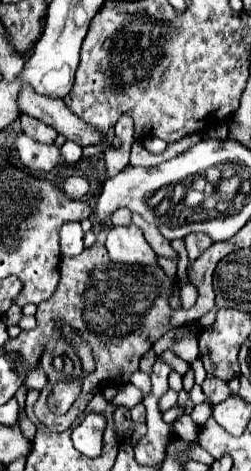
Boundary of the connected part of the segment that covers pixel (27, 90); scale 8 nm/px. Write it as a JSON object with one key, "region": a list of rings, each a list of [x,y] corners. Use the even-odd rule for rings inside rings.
{"region":[[[23,85],[17,95],[17,105],[23,113],[41,119],[43,123],[51,125],[59,135],[63,135],[67,141],[75,141],[81,147],[97,145],[105,137],[97,131],[91,131],[87,123],[83,123],[77,115],[73,115],[63,99],[53,99],[47,95],[39,95],[33,91],[31,85]]]}

